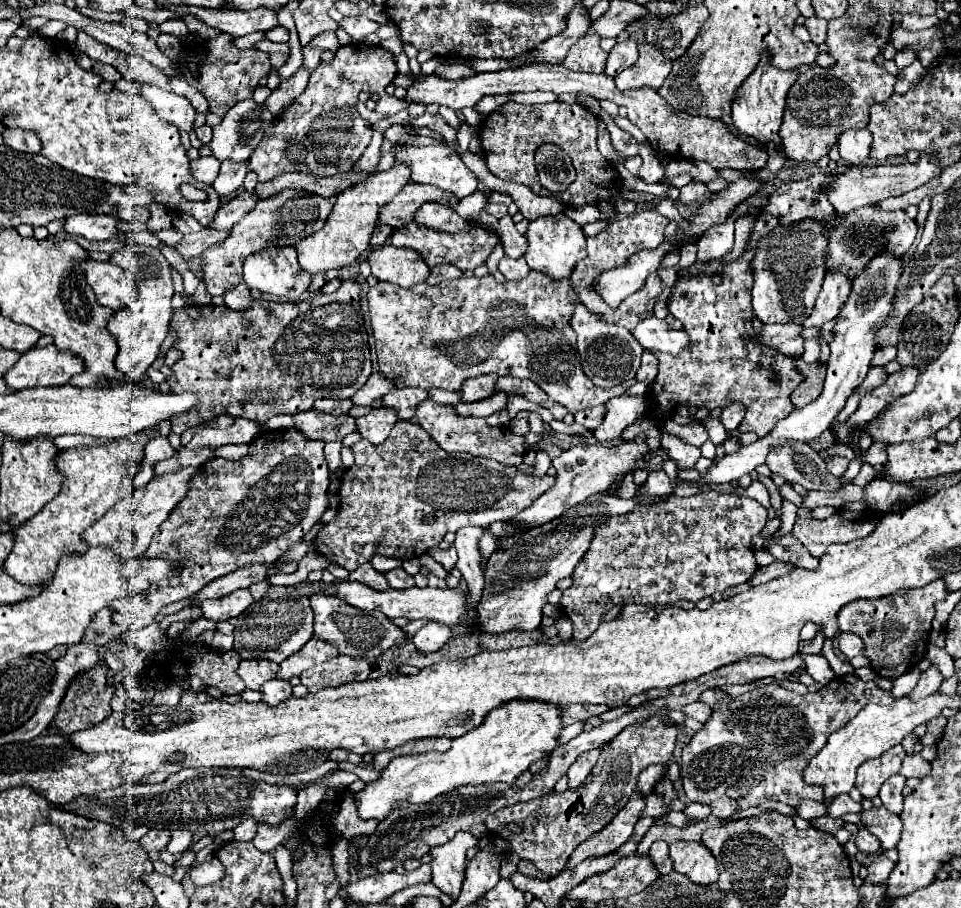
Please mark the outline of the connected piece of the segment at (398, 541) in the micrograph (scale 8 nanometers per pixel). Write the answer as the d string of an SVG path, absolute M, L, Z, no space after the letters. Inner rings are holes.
M400 420L392 428L386 442L374 446L368 440L358 440L352 446L352 452L356 462L340 478L340 508L336 518L324 524L312 542L316 554L346 570L356 570L358 566L370 562L376 554L398 560L418 558L430 548L438 546L446 532L458 532L458 528L466 524L490 526L498 520L506 522L510 516L522 512L522 508L528 508L542 492L546 492L546 488L550 488L550 484L554 484L554 478L550 476L534 478L518 472L518 468L506 468L504 464L492 462L490 458L442 452L442 448L438 448L416 422Z

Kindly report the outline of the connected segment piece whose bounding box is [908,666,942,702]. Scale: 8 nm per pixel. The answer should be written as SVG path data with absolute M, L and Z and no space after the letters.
M932 666L926 672L922 672L922 678L920 678L918 686L908 694L908 698L914 702L914 700L920 700L924 696L930 696L930 694L938 692L940 684L942 684L942 674L938 672L936 666Z

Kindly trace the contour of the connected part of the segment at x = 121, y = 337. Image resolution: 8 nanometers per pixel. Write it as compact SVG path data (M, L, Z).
M132 244L126 246L124 250L112 254L110 262L130 270L136 276L140 296L138 300L124 308L122 312L116 312L112 320L108 322L108 332L114 336L118 344L118 354L116 354L116 368L122 372L122 380L104 380L98 378L98 386L118 386L118 384L138 384L146 370L152 366L152 362L158 358L160 346L168 334L168 324L172 320L172 296L174 296L174 286L172 286L172 276L170 276L170 266L164 254L156 248L142 246L142 244Z

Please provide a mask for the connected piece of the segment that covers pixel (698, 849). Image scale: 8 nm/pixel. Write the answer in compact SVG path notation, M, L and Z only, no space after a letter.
M676 842L670 844L670 858L674 870L688 876L690 882L700 886L712 886L718 878L716 860L710 856L708 848L698 842Z

